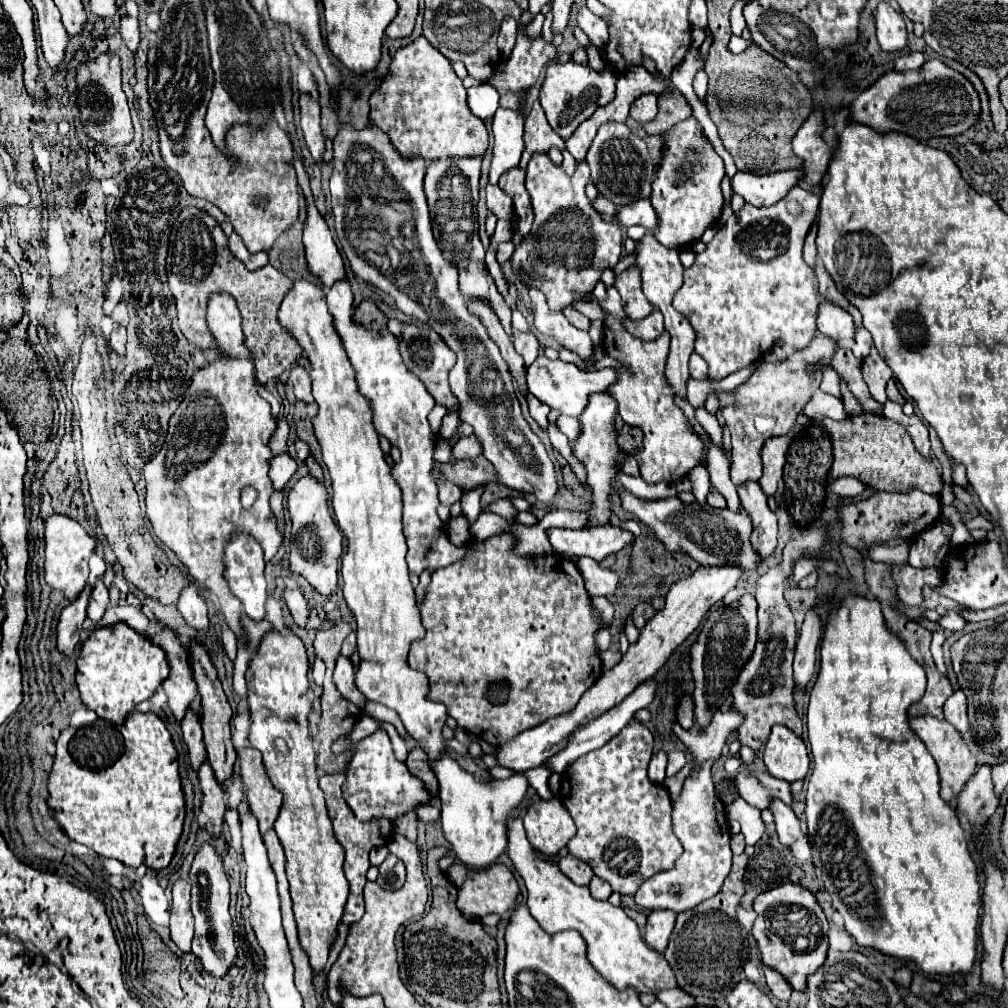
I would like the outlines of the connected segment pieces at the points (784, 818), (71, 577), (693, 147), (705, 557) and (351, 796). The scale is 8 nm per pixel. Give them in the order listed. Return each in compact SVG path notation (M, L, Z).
M773 800L771 806L769 806L769 810L771 810L773 816L775 816L775 826L777 826L779 842L781 842L783 846L791 848L791 846L803 836L803 832L801 832L801 822L797 820L795 812L793 812L787 804L783 804L783 802Z
M53 514L45 520L45 580L53 590L61 590L69 600L75 600L87 584L89 558L95 552L97 540L85 528L63 514Z
M693 116L661 134L661 146L663 156L651 192L651 204L659 214L659 226L653 236L669 248L689 246L701 238L705 228L719 220L725 202L721 192L725 166Z
M613 480L613 490L621 496L621 504L627 512L635 514L645 526L653 530L657 540L671 552L683 550L701 566L721 566L721 562L741 562L745 570L755 570L759 564L757 554L753 554L749 536L753 532L753 524L747 512L731 512L727 508L717 510L709 504L683 504L679 498L665 498L665 500L641 500L635 498L627 488L619 486Z
M383 730L373 732L357 744L357 752L347 768L347 780L343 786L343 798L351 806L359 820L389 818L395 820L403 812L411 812L421 802L431 802L431 794L425 790L419 778L413 778L405 764L401 764L391 748L389 736Z

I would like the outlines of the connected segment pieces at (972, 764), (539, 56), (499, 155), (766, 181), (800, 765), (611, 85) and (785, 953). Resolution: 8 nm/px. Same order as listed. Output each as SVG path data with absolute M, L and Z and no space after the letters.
M925 714L925 716L909 718L909 726L923 740L923 744L927 746L927 750L931 752L931 756L937 762L939 780L941 780L941 798L943 800L951 800L953 796L957 796L963 790L967 778L971 778L971 774L977 770L975 756L971 754L969 746L961 738L961 734L947 720L937 720L937 718Z
M519 24L517 44L511 52L511 58L501 68L497 66L495 74L489 78L489 84L495 86L499 94L531 88L537 82L541 68L553 62L557 56L559 48L553 42L545 42L541 36L529 38L525 28L525 24Z
M499 108L493 116L493 160L489 168L489 184L498 184L501 174L519 166L525 150L523 120L513 110Z
M803 168L773 172L765 176L737 172L731 180L731 186L735 194L743 196L745 202L753 206L773 206L781 198L785 198L785 194L789 194L789 190L795 188L803 176L805 176Z
M773 726L765 744L765 766L775 778L787 782L805 780L809 772L809 756L803 740L787 726Z
M573 60L565 62L565 64L559 64L559 62L549 64L545 80L541 84L539 102L545 110L545 116L551 124L551 128L563 140L567 140L577 130L577 126L583 124L597 110L597 106L605 106L615 98L615 82L617 82L617 78L613 76L613 72L609 72L609 70L597 72L589 64L583 66Z
M783 884L783 886L777 886L777 888L771 888L763 894L759 894L755 898L755 904L753 904L753 910L757 912L757 918L755 918L755 924L753 924L753 936L759 944L759 952L761 952L761 962L773 970L777 970L797 992L805 992L807 990L807 976L811 976L827 958L827 936L821 936L817 946L813 950L807 950L807 952L795 952L793 946L789 946L781 936L785 934L791 934L789 932L789 906L791 906L791 896L815 896L813 892L809 892L807 888L803 886L797 886L797 884Z

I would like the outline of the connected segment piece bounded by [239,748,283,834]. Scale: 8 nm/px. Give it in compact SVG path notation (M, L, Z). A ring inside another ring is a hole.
M243 748L239 750L239 766L241 778L247 790L247 802L251 812L259 820L259 830L265 834L273 828L279 810L281 810L281 792L275 790L271 780L267 778L261 752L257 748Z

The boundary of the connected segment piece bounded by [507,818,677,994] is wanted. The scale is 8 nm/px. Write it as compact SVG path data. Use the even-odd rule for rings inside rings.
M507 818L509 846L507 854L513 860L515 870L525 880L529 898L527 906L531 916L541 924L547 934L561 932L561 928L579 930L587 942L587 956L595 970L607 978L619 990L633 986L639 994L657 994L663 988L677 988L673 970L659 952L651 950L643 940L641 932L623 908L609 904L607 900L595 900L585 886L573 884L565 874L561 874L557 860L545 858L529 844L521 818Z

